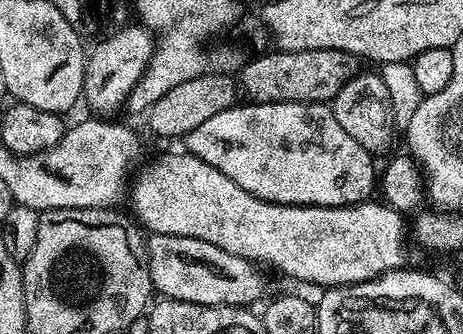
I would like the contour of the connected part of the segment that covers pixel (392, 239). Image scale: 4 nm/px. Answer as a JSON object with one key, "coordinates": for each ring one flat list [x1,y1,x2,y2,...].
{"coordinates":[[194,152,170,154,156,163,152,173,141,180,134,194,134,210,138,213,137,221,150,234,208,240,208,244,216,244,216,248,224,248,224,252,232,252,232,256,240,256,263,267,271,266,298,282,311,282,321,288,370,282,407,265,403,211,393,210,378,200,357,202,355,206,285,206,279,202,269,202,252,196,252,192,244,192,236,180,224,176,224,172,200,160]]}

